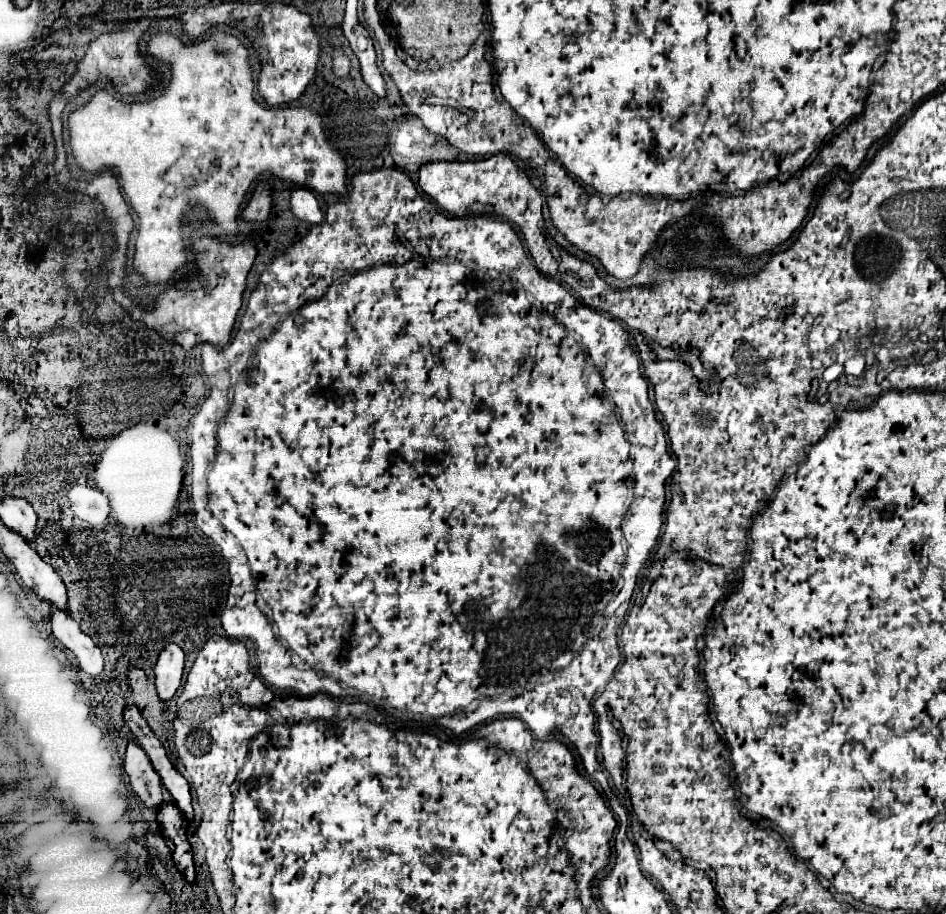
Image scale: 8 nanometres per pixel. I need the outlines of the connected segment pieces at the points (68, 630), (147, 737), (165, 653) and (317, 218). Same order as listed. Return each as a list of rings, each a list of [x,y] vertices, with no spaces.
[[[51,609],[51,617],[53,617],[51,619],[53,635],[79,659],[79,667],[85,673],[99,677],[103,673],[105,661],[93,639],[79,629],[79,625],[71,619],[69,613]]]
[[[127,707],[125,709],[125,723],[133,731],[133,735],[139,739],[139,745],[143,747],[143,751],[149,755],[149,759],[153,763],[153,769],[161,777],[161,781],[163,781],[165,789],[169,791],[169,795],[173,797],[173,803],[183,811],[187,821],[193,821],[195,813],[193,813],[193,805],[191,805],[189,783],[183,775],[177,773],[177,769],[169,761],[163,745],[159,743],[155,733],[149,729],[149,725],[145,723],[145,719],[141,717],[137,707]]]
[[[167,643],[165,649],[159,653],[159,661],[155,665],[155,683],[161,699],[171,699],[179,689],[183,677],[183,663],[185,653],[175,643]]]
[[[295,189],[291,195],[291,211],[307,223],[321,223],[323,221],[323,213],[319,209],[319,203],[315,199],[315,195],[309,189]]]

